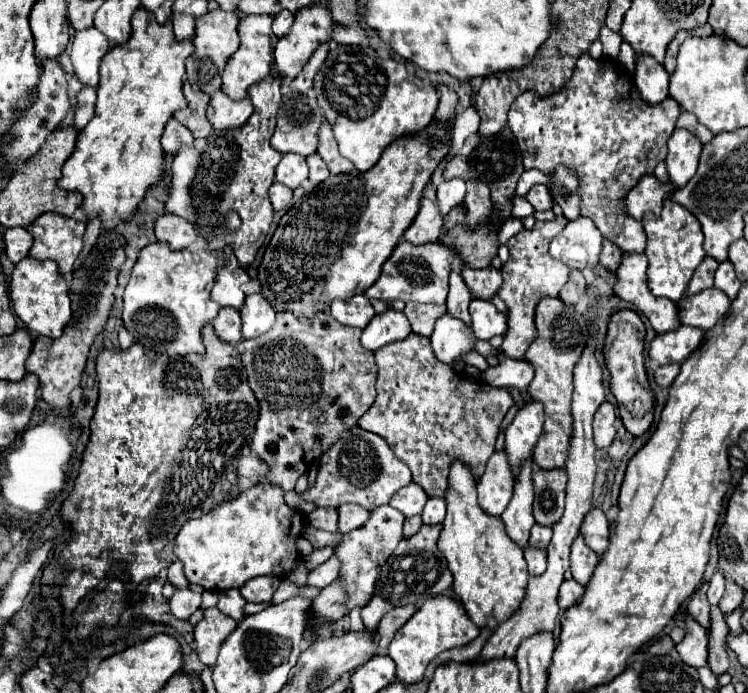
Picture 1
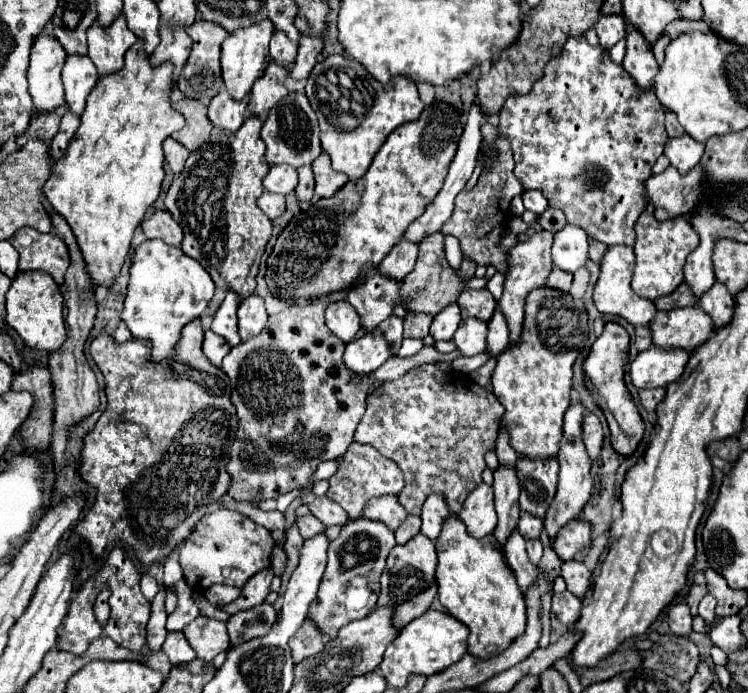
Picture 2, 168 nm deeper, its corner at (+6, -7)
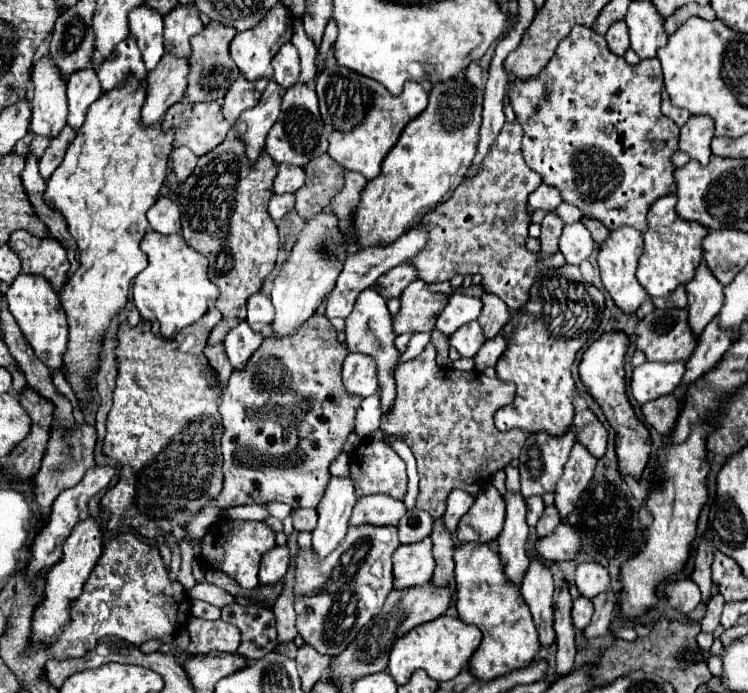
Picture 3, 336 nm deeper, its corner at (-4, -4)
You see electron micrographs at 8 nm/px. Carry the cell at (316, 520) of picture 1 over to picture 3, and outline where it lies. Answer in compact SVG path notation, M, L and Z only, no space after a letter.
M293 509L293 527L297 531L313 531L317 525L315 509Z

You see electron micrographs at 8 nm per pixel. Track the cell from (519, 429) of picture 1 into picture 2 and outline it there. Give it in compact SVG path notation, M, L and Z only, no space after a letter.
M499 466L495 470L495 510L499 516L499 524L495 528L495 538L499 540L499 546L505 544L511 530L517 526L519 520L519 480L517 480L517 468L515 466Z

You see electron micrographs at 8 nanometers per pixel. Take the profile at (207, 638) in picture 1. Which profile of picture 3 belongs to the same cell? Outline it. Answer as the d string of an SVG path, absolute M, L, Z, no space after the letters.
M191 617L187 629L191 633L195 651L201 655L207 655L211 651L235 653L241 643L239 629L225 621L203 621L203 619Z

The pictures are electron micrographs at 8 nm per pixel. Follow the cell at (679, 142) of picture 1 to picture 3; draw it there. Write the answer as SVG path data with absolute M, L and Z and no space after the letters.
M693 115L687 125L681 127L679 149L685 151L691 159L697 159L701 165L709 163L711 157L711 139L713 139L713 121L711 117Z

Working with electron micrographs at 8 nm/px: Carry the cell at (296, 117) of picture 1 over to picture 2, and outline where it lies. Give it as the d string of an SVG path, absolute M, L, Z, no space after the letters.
M289 92L289 96L281 98L265 118L261 138L267 146L265 158L269 164L291 164L295 168L311 164L321 154L321 144L319 144L319 122L307 96L299 92Z

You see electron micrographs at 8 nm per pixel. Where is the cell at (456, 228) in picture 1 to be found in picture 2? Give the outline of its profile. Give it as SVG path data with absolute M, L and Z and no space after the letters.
M435 232L433 236L427 236L425 240L421 240L419 246L419 258L415 264L415 270L405 276L403 286L401 286L401 294L411 296L413 300L407 304L409 310L413 312L427 312L427 314L439 314L445 306L453 304L457 300L457 296L463 292L467 280L459 276L457 270L453 270L445 258L445 244L443 244L445 236L441 232Z

